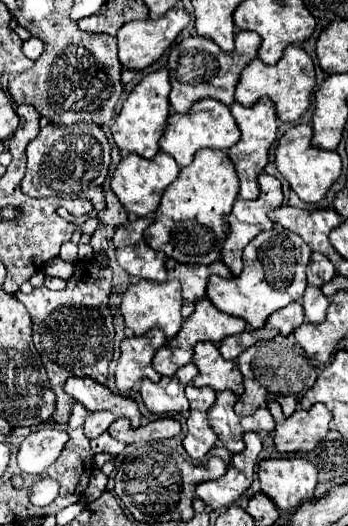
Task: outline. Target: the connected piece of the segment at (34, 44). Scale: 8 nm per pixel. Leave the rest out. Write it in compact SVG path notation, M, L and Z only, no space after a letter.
M31 37L31 39L27 39L27 41L23 43L23 53L25 53L29 59L33 59L33 61L43 53L43 49L45 49L45 45L43 45L39 39L35 39L35 37Z

